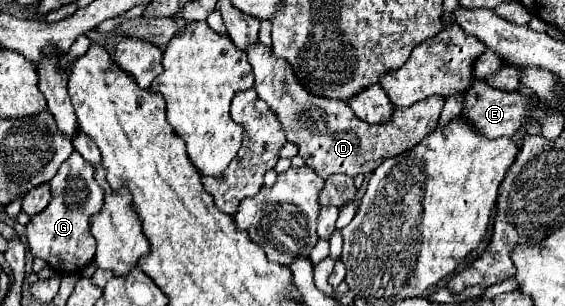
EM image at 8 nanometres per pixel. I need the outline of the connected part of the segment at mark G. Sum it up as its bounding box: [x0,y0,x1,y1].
[26,151,104,273]

